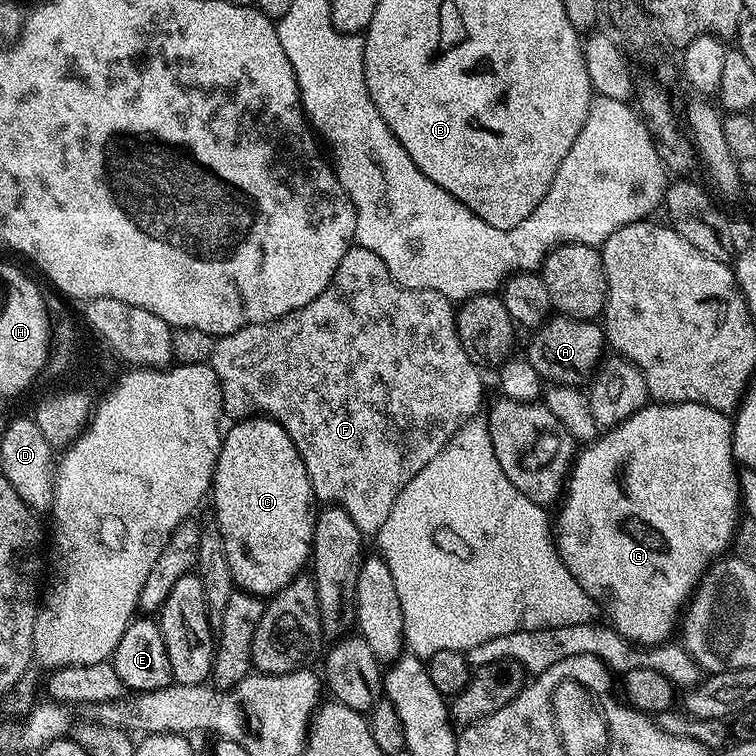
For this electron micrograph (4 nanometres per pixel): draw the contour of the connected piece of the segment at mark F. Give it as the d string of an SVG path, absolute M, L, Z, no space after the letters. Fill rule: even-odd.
M349 246L346 254L342 254L342 262L338 262L338 270L334 270L334 278L330 278L330 286L326 286L326 290L322 290L322 294L318 294L314 302L306 302L306 306L285 316L279 316L276 320L265 324L251 324L234 334L219 337L214 346L210 366L222 390L224 416L228 418L232 416L233 421L238 421L259 414L268 417L269 420L278 421L286 430L286 434L290 434L306 466L306 474L312 483L313 497L325 505L336 504L342 510L346 510L346 514L354 518L354 526L358 526L358 530L365 534L375 534L380 531L382 522L386 522L406 482L410 482L410 478L414 478L414 474L418 474L418 470L422 470L422 466L426 466L426 462L430 462L434 454L443 450L445 441L432 439L447 424L456 426L465 420L472 419L481 411L480 402L484 398L481 369L476 361L468 357L456 333L456 308L453 301L434 290L402 286L393 278L390 270L386 270L386 262L382 262L378 254L359 246Z

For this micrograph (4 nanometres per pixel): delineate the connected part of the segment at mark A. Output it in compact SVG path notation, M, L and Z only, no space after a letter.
M553 314L533 331L526 357L541 381L580 386L596 371L597 364L605 355L604 348L606 352L606 337L603 327L596 320L579 320L573 316Z

